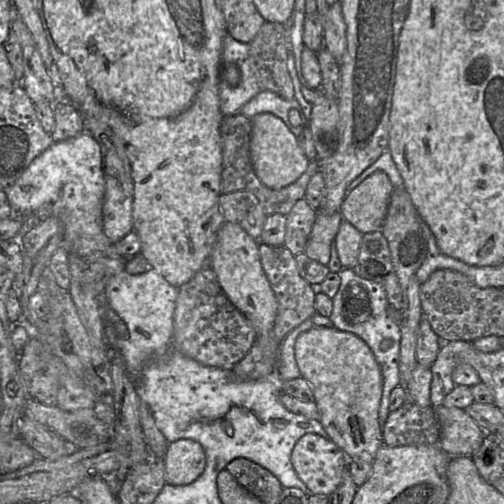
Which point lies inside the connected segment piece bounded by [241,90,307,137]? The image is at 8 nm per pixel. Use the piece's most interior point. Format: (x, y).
(268, 101)

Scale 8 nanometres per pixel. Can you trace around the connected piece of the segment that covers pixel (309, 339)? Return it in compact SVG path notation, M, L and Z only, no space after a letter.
M314 326L298 336L295 359L301 376L312 387L313 401L328 438L342 449L348 460L362 452L375 456L384 444L378 420L383 380L370 347L351 332Z

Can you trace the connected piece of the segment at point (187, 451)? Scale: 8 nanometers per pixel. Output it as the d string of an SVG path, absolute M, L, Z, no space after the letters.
M179 439L169 443L164 456L166 483L188 485L201 476L205 466L205 451L198 442Z

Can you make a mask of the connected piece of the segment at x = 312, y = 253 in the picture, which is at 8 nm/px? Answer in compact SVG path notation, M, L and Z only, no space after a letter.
M317 211L316 218L309 235L304 252L306 255L323 265L330 259L330 246L335 239L342 221L340 211L326 214Z

